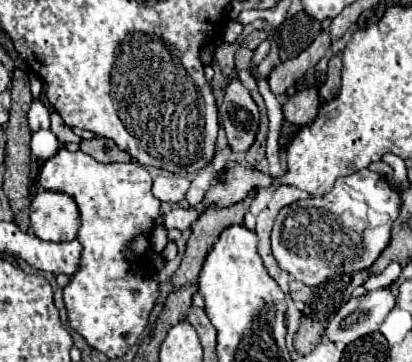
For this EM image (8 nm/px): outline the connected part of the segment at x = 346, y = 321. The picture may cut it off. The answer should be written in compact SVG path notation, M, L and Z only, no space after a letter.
M388 287L370 291L362 297L352 297L328 323L320 343L350 345L358 337L376 331L386 315L394 309L396 299Z

